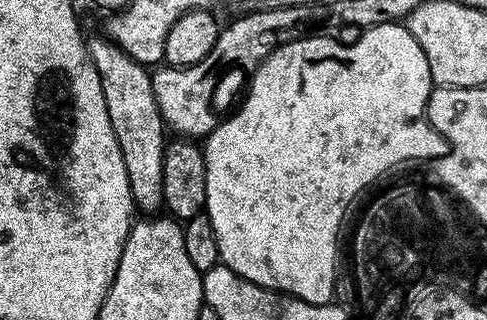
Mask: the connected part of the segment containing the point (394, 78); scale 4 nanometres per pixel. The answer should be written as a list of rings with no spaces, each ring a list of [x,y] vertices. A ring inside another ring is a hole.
[[[402,23],[382,24],[381,26],[373,26],[366,30],[360,31],[359,36],[352,44],[342,44],[339,40],[334,40],[331,36],[319,36],[323,34],[308,34],[299,40],[289,42],[285,46],[281,46],[273,54],[269,54],[266,60],[254,69],[251,80],[251,89],[247,92],[247,97],[243,100],[243,105],[228,118],[227,121],[216,123],[215,129],[210,136],[206,137],[205,143],[202,145],[203,157],[205,158],[205,194],[207,195],[207,207],[205,215],[209,218],[209,222],[213,222],[213,234],[217,234],[217,246],[219,247],[219,259],[222,263],[227,264],[234,270],[238,276],[245,278],[249,282],[253,282],[262,288],[272,288],[274,292],[286,294],[296,301],[303,304],[329,304],[332,303],[335,292],[335,259],[339,256],[339,227],[343,224],[343,215],[347,212],[347,207],[356,203],[357,197],[364,188],[368,188],[372,182],[379,176],[384,176],[390,168],[397,162],[405,162],[406,160],[428,160],[429,158],[439,159],[449,150],[447,140],[441,133],[436,130],[426,118],[427,100],[431,97],[431,75],[429,74],[429,62],[425,62],[425,50],[421,50],[421,46],[417,46],[417,38],[413,38],[413,34]]]

